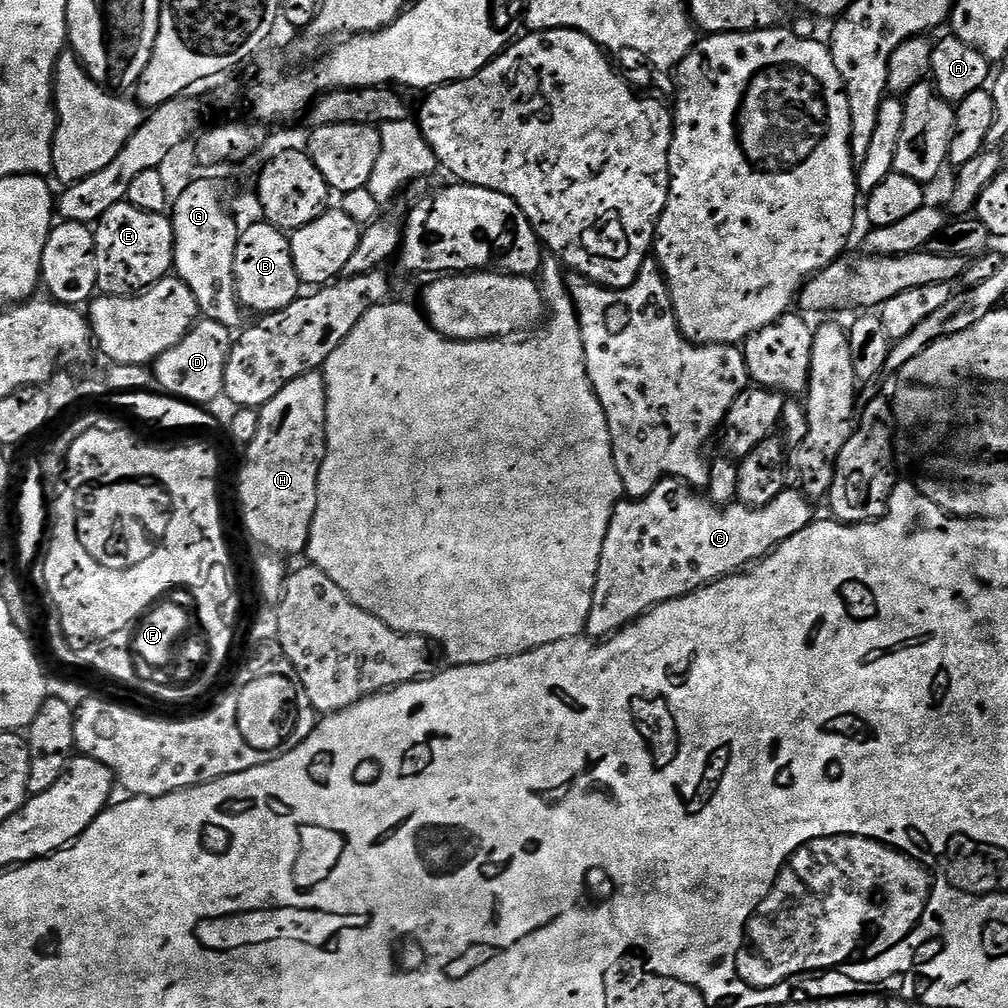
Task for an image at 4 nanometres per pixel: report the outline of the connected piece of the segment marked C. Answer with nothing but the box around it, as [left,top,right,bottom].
[586,478,814,638]

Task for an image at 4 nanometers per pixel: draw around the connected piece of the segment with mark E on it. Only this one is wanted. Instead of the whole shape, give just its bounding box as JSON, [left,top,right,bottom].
[95,202,174,296]

